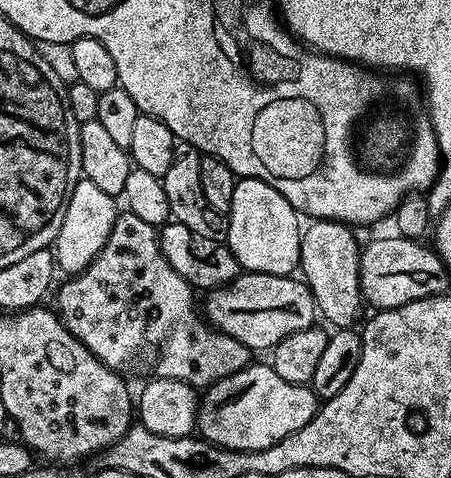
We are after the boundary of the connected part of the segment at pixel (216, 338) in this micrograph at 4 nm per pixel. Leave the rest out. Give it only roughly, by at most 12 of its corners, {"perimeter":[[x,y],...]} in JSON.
{"perimeter":[[117,213],[54,306],[117,372],[207,388],[253,361],[213,328],[157,227]]}

